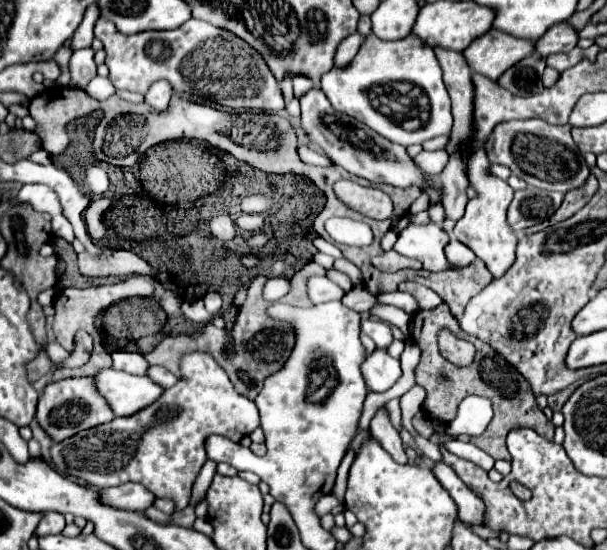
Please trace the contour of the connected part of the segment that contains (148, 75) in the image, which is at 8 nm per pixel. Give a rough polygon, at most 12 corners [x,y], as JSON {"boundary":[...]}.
{"boundary":[[99,17],[109,79],[147,93],[205,85],[231,111],[285,109],[263,57],[189,19],[123,35]]}

